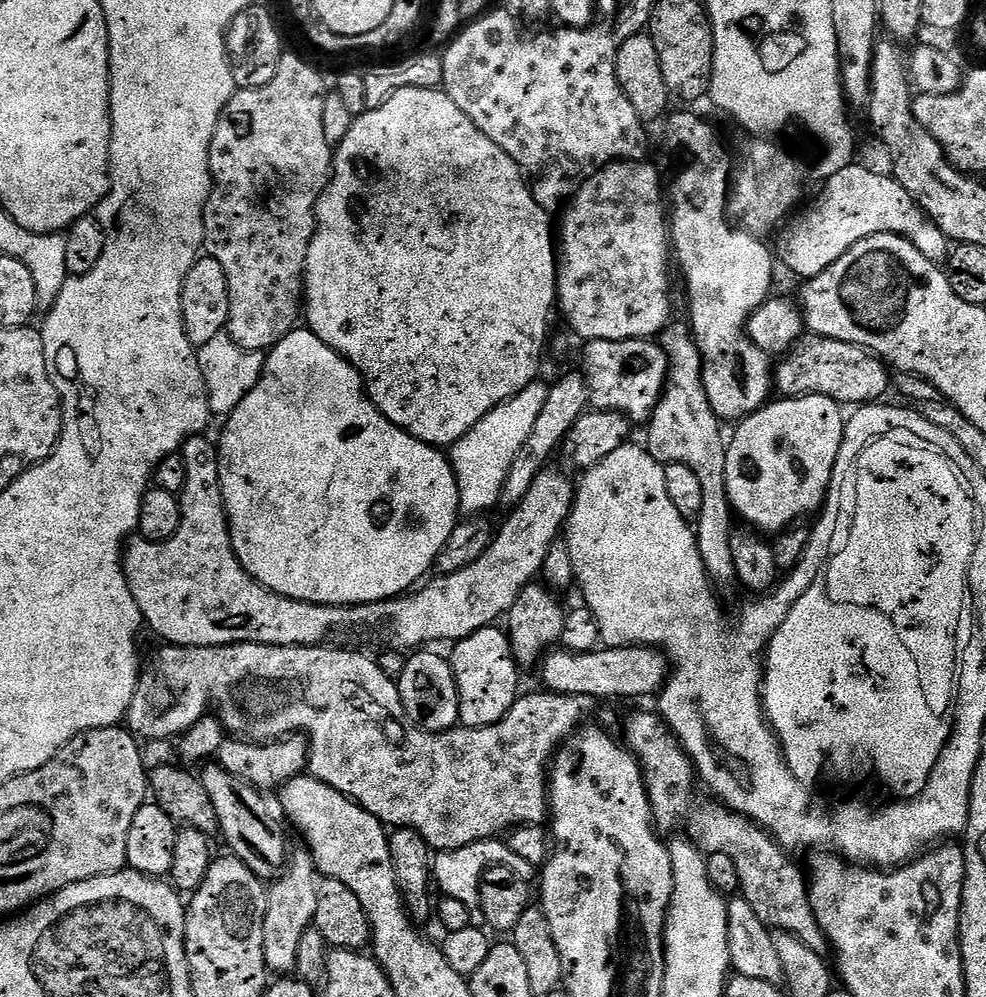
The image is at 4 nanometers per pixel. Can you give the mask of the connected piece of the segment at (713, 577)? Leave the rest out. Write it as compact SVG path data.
M669 323L660 333L658 343L668 359L668 380L658 406L646 425L648 444L646 451L660 464L690 466L698 474L702 486L702 510L696 515L694 531L702 562L708 571L713 589L721 597L732 596L738 589L734 554L730 550L730 534L734 527L732 504L726 490L726 436L720 433L722 421L714 414L710 398L706 398L704 385L704 359L687 323Z

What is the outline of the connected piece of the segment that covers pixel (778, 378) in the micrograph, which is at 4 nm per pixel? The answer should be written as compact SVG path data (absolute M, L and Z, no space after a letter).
M812 336L801 339L800 343L783 357L781 364L777 363L774 368L774 388L781 397L791 398L794 396L825 396L835 400L841 406L867 406L879 401L890 392L889 365L885 364L878 356L873 356L865 348L854 346L850 342L838 342L834 338L825 336Z

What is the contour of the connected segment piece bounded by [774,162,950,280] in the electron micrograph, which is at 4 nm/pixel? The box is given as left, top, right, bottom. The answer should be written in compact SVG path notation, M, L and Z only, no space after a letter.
M852 163L825 181L824 192L803 212L797 211L775 237L774 252L777 259L799 279L812 279L828 266L842 258L850 247L863 238L878 233L898 233L914 244L915 248L942 264L947 261L950 241L913 199L911 194L895 180Z

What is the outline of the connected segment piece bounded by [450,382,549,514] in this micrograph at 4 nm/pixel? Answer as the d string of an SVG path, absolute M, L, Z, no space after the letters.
M533 382L518 395L511 396L509 400L490 410L490 414L486 414L486 418L482 418L482 422L478 422L474 430L465 434L457 444L451 445L450 459L458 482L461 513L484 514L489 511L487 508L500 504L500 491L506 482L506 474L510 474L510 466L518 450L522 450L522 442L530 438L530 430L538 418L540 402L546 398L549 390L547 383L540 383Z

